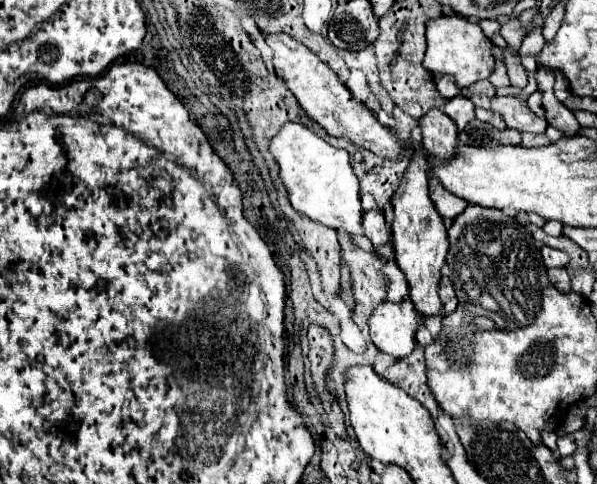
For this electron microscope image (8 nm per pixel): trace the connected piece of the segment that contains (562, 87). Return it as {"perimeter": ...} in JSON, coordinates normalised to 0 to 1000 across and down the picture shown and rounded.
{"perimeter":[[[928,149],[928,153],[931,153],[928,194],[931,194],[931,202],[941,211],[941,207],[948,207],[948,202],[955,198],[955,178],[951,178],[951,165],[945,161],[945,153],[938,153],[938,149]]]}

